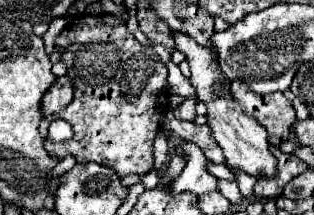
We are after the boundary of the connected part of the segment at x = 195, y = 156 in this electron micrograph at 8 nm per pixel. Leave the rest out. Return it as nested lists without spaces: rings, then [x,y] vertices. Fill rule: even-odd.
[[[183,142],[183,152],[185,152],[185,158],[187,158],[187,164],[185,164],[183,172],[179,174],[179,178],[175,178],[171,182],[169,190],[173,194],[189,192],[189,194],[195,194],[195,196],[217,190],[217,178],[213,178],[207,172],[207,158],[203,156],[203,152],[191,142]]]

